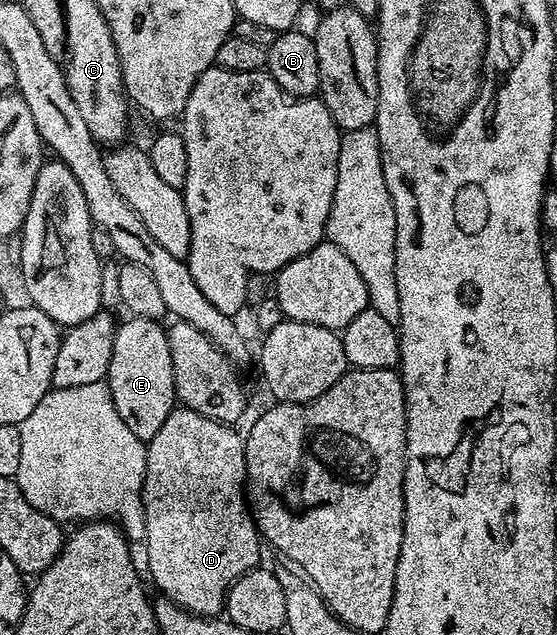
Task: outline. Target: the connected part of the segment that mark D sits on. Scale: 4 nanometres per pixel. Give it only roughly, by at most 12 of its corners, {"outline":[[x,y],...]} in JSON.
{"outline":[[238,428],[146,442],[147,569],[196,617],[260,564]]}

